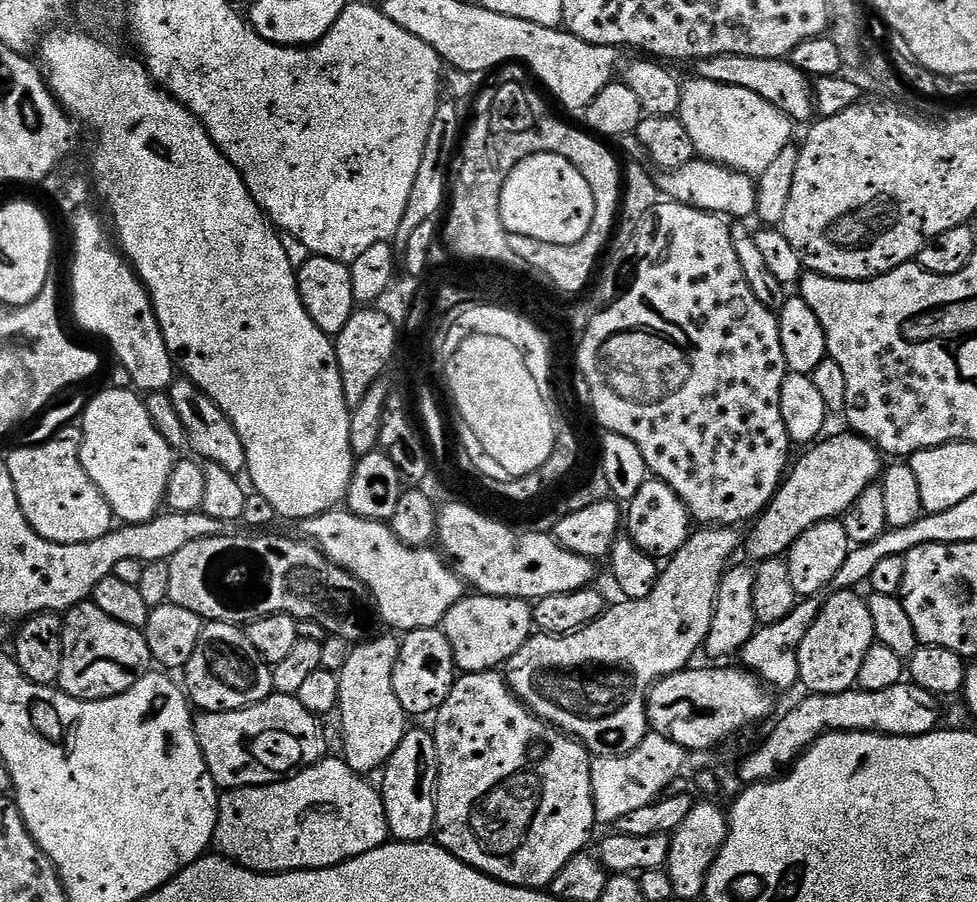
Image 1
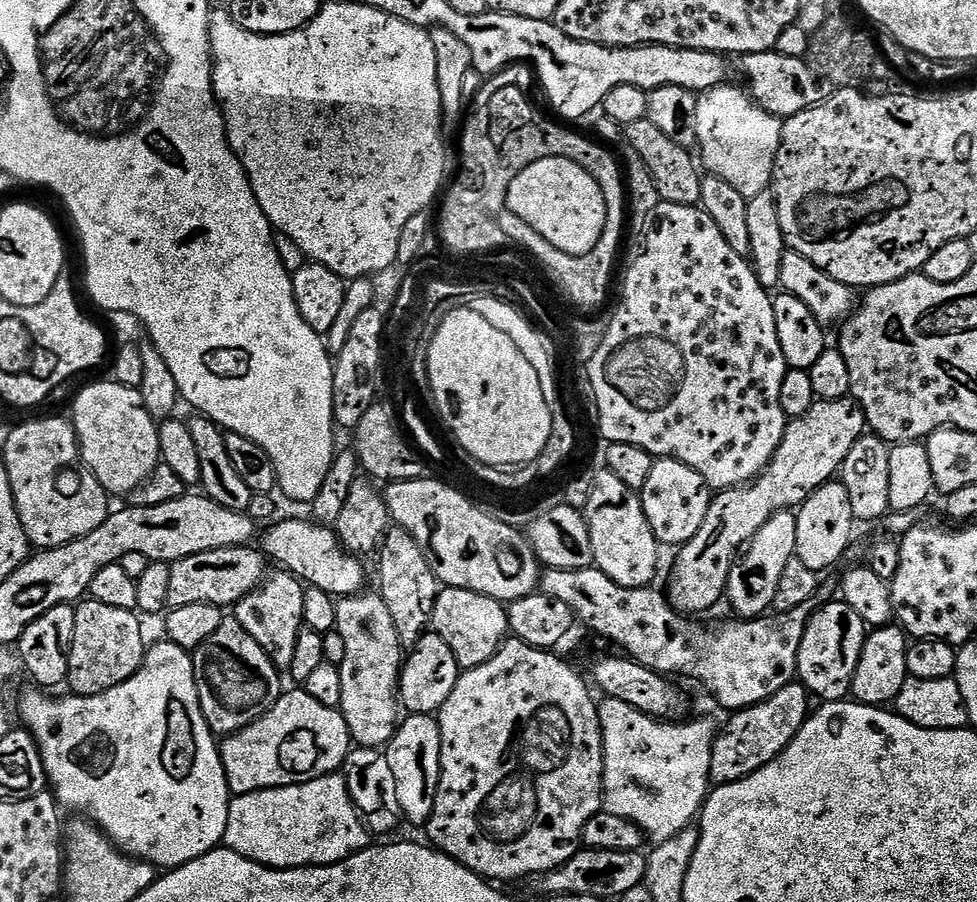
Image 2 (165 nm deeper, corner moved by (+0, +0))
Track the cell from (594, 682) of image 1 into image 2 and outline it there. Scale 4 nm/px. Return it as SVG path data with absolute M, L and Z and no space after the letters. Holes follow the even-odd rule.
M851 398L817 400L806 414L789 419L784 425L782 442L767 468L751 484L717 491L708 507L706 522L702 522L702 530L679 549L680 557L672 564L672 577L666 587L672 607L681 614L700 614L696 612L714 607L719 600L721 603L738 550L774 514L799 509L814 490L829 483L841 471L847 454L865 432L864 411Z

